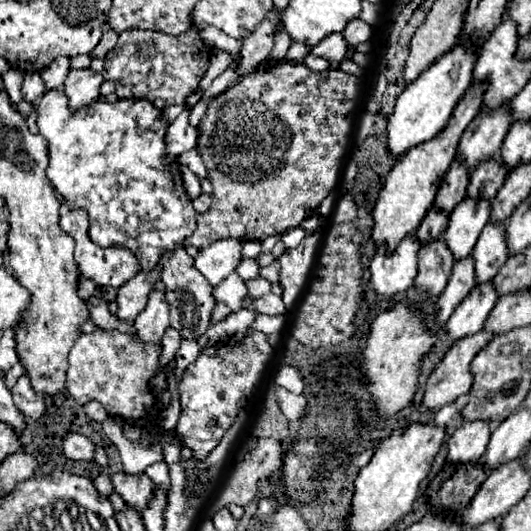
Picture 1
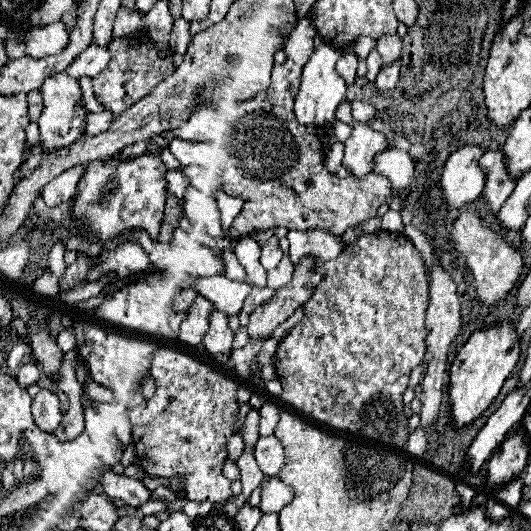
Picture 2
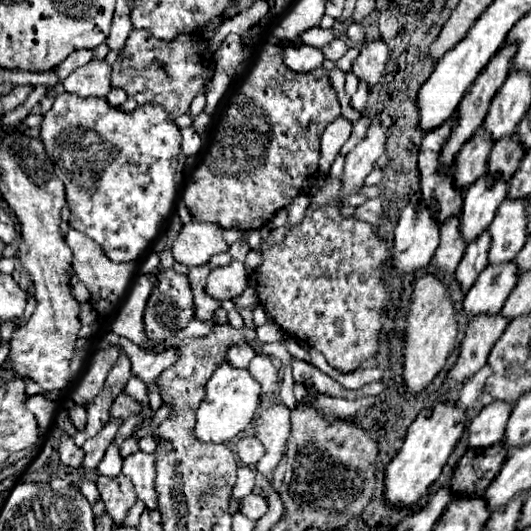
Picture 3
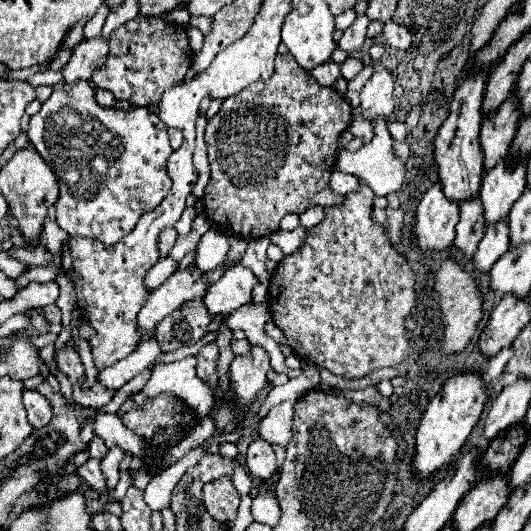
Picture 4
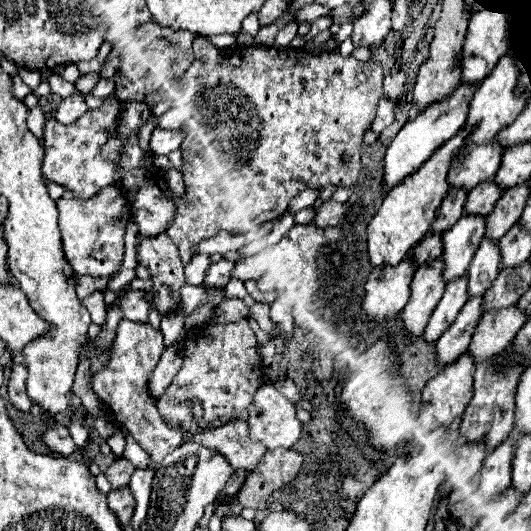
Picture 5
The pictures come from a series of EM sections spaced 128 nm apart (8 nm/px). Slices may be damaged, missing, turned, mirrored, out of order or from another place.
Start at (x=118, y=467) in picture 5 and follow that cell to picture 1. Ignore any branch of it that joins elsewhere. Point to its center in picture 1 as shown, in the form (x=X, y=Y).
(x=136, y=489)

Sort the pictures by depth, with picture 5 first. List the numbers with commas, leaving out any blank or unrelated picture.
5, 1, 3, 4, 2

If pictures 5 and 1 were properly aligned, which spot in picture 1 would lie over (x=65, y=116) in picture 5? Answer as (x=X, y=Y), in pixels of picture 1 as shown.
(x=67, y=114)

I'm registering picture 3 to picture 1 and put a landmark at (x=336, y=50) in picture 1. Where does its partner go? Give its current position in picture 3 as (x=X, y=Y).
(x=297, y=32)

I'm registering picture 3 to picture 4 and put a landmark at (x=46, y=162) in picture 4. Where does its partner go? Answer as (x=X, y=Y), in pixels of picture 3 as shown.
(x=57, y=169)

